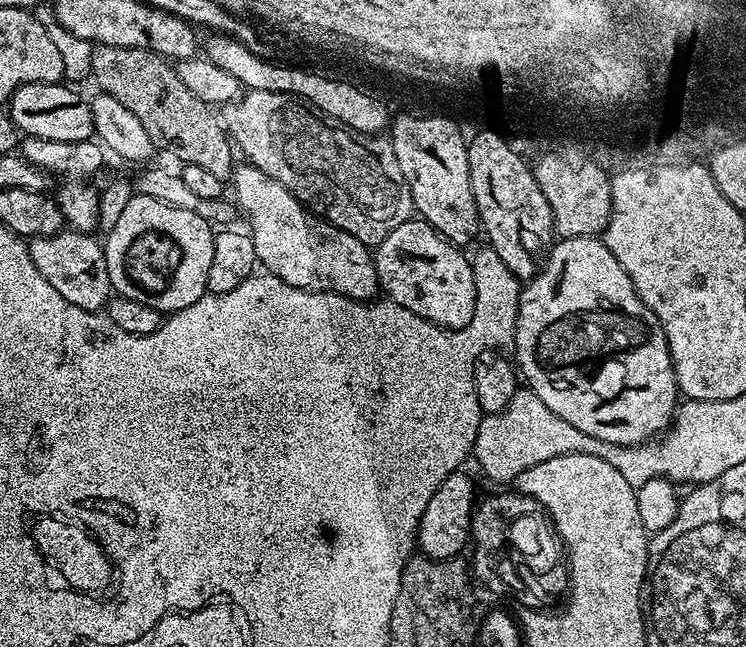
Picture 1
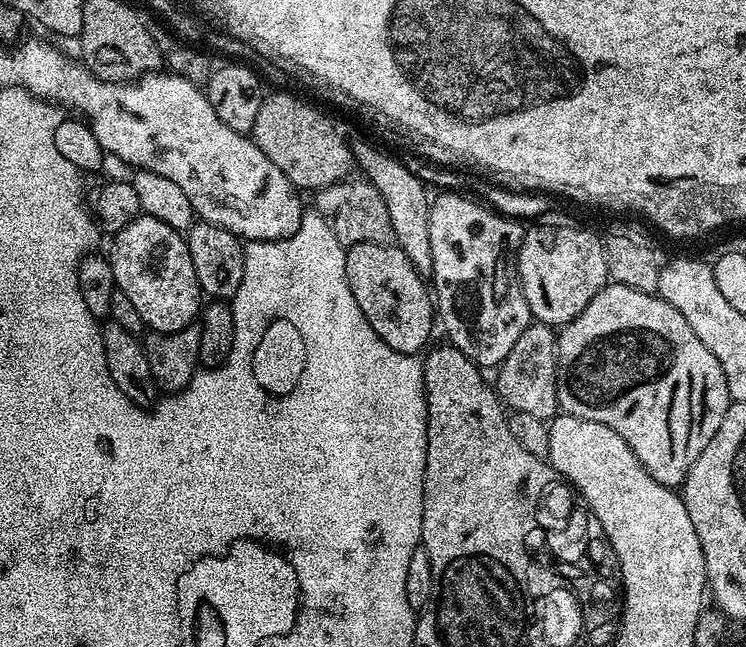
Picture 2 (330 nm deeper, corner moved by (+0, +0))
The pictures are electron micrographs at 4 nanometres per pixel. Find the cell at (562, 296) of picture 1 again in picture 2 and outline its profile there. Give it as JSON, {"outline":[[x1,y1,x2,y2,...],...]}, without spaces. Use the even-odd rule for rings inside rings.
{"outline":[[609,282,604,285,601,292,594,294,590,306,586,306,586,310,582,310,582,314,578,314,578,318,574,318,559,329,556,342,556,402,567,415,602,422,613,428,626,442,626,446,630,446,630,450,634,450,638,462,642,462,642,466,659,484,665,484,666,487,675,489,677,486,683,485,698,454,702,454,702,450,706,450,706,446,710,446,710,438,714,438,714,434,718,434,718,426,722,426,722,418,726,418,730,397,726,374,722,370,718,358,714,358,714,354,710,354,710,350,706,350,706,346,702,346,698,334,694,334,694,330,690,330,690,322,686,322,686,318,682,318,682,314,678,314,678,310,674,310,674,306,670,306,670,302,666,302,658,294,643,292,625,284]]}

